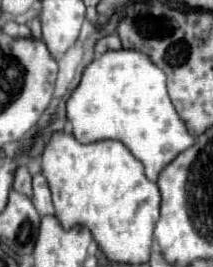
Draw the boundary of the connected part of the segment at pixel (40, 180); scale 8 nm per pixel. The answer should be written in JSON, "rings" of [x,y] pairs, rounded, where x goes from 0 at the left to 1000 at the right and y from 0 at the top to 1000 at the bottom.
{"rings":[[[160,655],[150,670],[150,693],[160,693],[160,738],[150,738],[150,760],[169,775],[169,790],[188,805],[254,805],[254,768],[244,768],[244,745],[235,745],[235,708],[225,708],[225,678],[207,655]]]}

